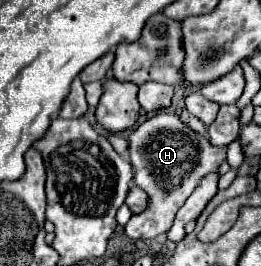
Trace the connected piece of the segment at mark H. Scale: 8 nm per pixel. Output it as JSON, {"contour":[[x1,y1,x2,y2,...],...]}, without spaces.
{"contour":[[157,113,129,135,127,155,135,171,135,185,149,193,149,205,145,207,145,211,133,215,125,225,125,235,137,241,157,237,171,229,175,213,195,191,201,179,209,173,215,173,219,165,227,161,227,147,209,145,209,137,193,131,175,113]]}

